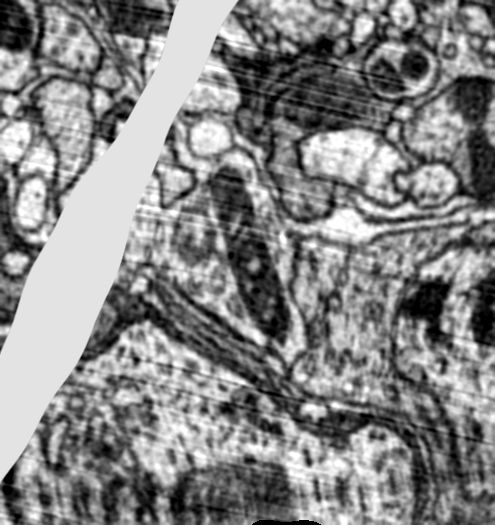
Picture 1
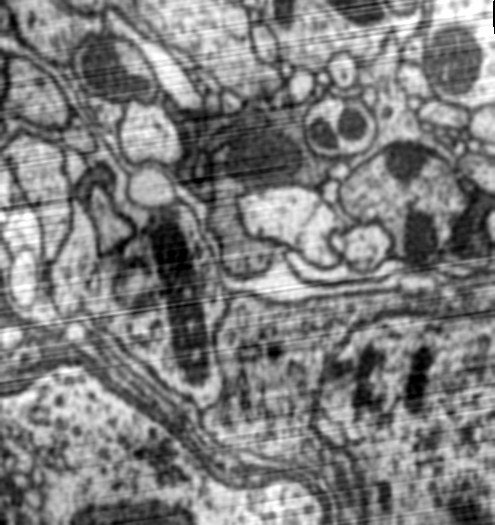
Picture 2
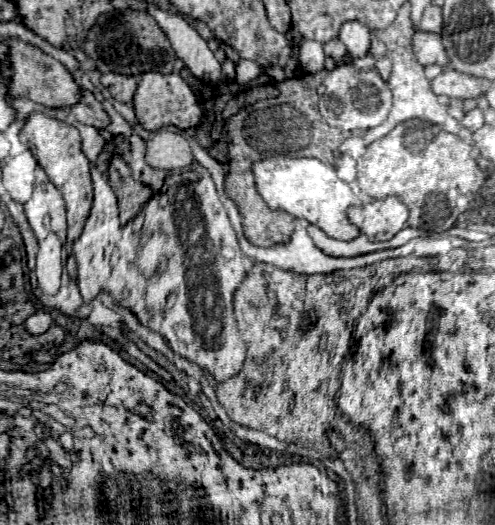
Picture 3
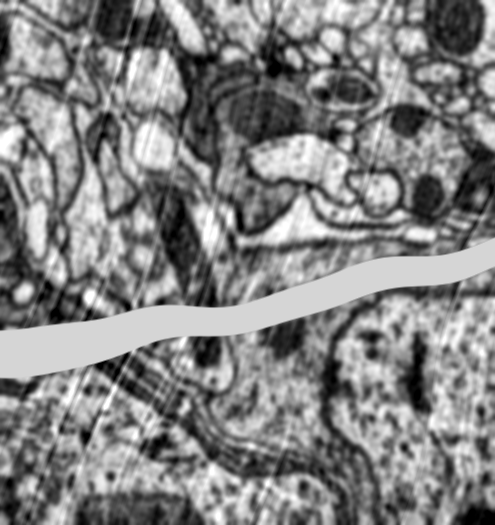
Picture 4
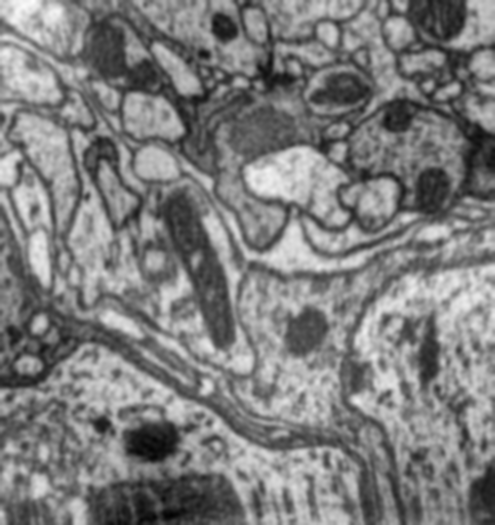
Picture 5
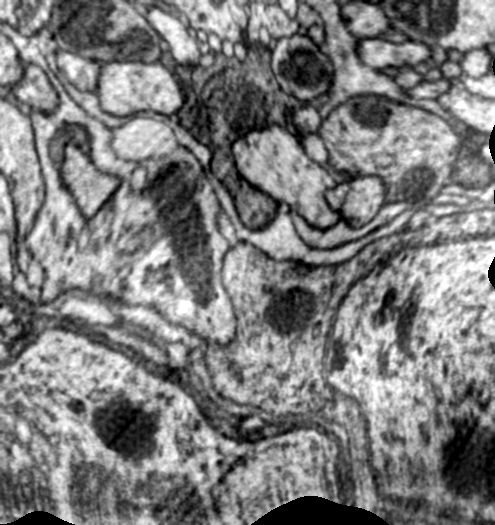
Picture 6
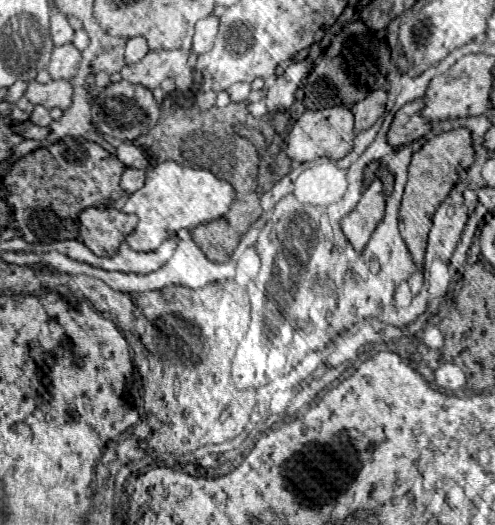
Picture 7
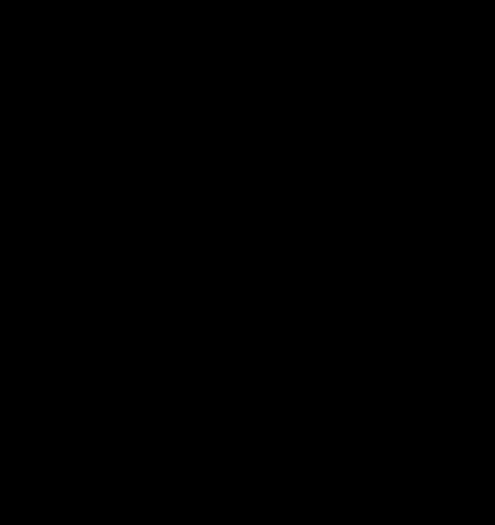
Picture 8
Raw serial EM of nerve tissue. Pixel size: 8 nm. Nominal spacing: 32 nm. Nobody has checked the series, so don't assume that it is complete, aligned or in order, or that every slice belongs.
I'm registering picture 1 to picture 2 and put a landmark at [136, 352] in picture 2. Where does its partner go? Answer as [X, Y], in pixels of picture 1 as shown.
[197, 297]

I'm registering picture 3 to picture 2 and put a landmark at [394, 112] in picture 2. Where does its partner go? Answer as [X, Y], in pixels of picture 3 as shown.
[410, 83]

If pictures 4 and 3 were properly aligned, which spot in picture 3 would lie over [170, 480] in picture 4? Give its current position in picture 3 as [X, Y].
[188, 466]

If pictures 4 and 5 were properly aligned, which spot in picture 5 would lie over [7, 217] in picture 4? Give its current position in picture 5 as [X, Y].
[8, 252]

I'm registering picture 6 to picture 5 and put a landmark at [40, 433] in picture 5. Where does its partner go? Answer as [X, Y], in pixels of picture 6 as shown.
[17, 411]

